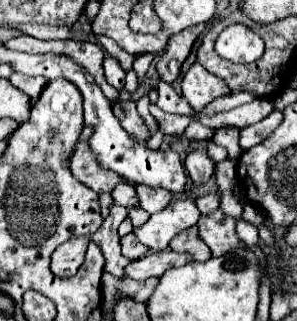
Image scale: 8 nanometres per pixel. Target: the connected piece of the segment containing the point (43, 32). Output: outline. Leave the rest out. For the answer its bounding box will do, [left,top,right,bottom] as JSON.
[16,25,72,39]

